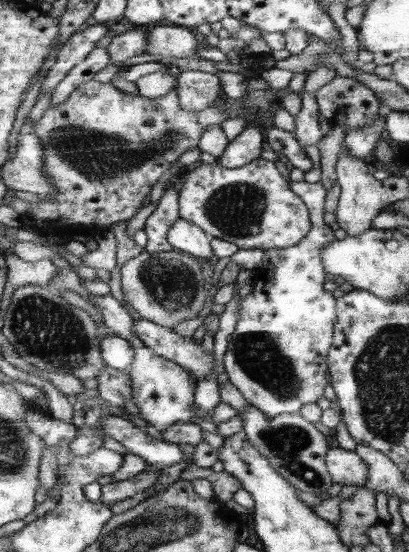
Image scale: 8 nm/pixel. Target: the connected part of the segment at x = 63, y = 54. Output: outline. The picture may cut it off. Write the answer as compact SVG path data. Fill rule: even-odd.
M111 23L87 24L82 32L76 32L67 38L57 52L56 62L48 70L46 80L42 84L42 94L55 91L56 86L68 75L68 72L79 62L82 62L94 50L96 42L110 33Z

